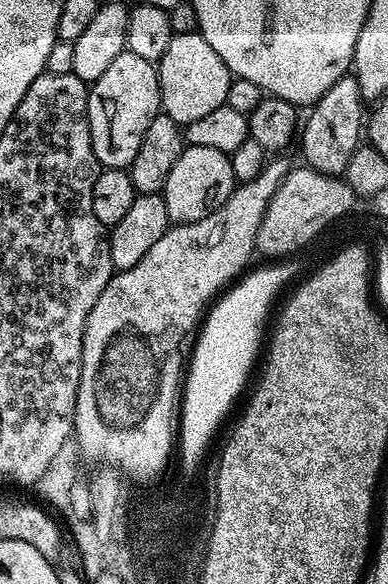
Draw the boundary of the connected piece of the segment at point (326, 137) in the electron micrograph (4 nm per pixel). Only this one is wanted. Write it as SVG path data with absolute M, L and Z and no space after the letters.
M348 74L335 81L335 85L331 85L331 89L327 89L327 93L323 93L323 97L319 97L319 101L308 108L309 116L306 119L304 116L303 126L299 131L304 166L313 167L324 175L344 176L352 154L363 139L361 106L363 100L357 80L352 74Z

